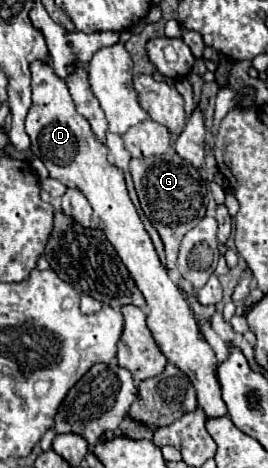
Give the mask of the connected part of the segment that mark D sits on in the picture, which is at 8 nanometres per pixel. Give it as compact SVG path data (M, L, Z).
M37 60L31 64L31 88L33 104L25 118L25 132L31 138L31 152L43 160L51 178L59 180L67 188L75 186L83 190L85 198L93 206L93 226L99 226L99 230L107 234L107 240L115 246L131 278L135 280L135 284L147 300L147 326L155 334L155 342L159 342L159 348L163 350L167 360L189 376L191 384L197 390L199 408L207 414L207 418L225 416L227 408L221 398L221 386L217 380L215 352L201 336L199 326L181 290L161 266L151 238L145 232L139 214L127 194L123 172L117 166L109 164L107 148L95 140L89 122L75 110L67 84L61 78L55 78L47 62Z

